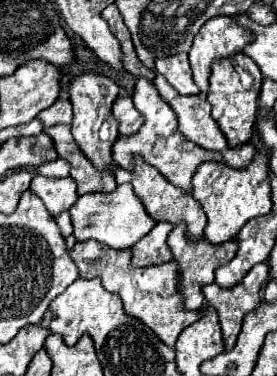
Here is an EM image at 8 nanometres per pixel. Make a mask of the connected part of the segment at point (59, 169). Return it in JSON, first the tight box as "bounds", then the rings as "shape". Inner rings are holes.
{"bounds":[37,159,69,177],"shape":[[[57,159],[53,163],[47,163],[47,165],[41,165],[37,167],[37,173],[41,175],[47,175],[47,177],[69,177],[69,163],[63,161],[63,159]]]}

